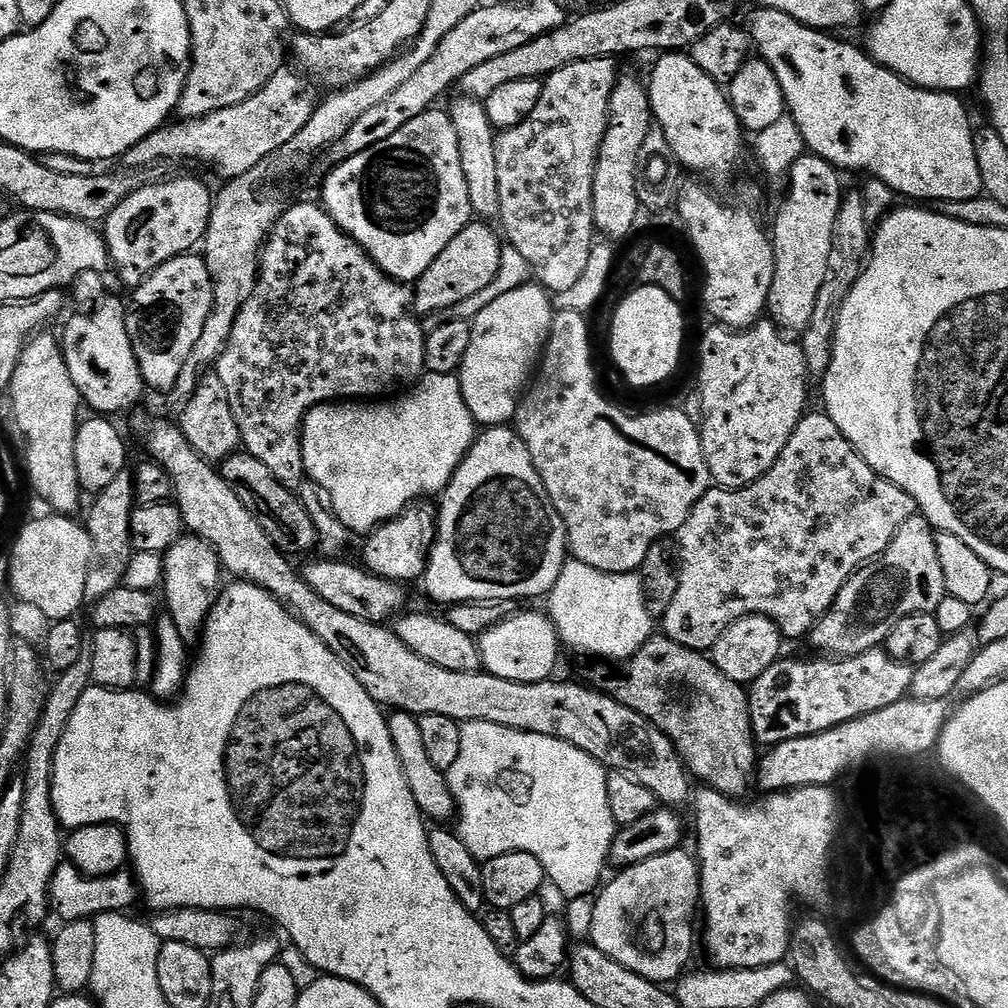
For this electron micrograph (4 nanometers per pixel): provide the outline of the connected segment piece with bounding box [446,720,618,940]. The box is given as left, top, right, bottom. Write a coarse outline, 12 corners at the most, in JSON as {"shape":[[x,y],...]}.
{"shape":[[461,723],[446,773],[481,862],[534,854],[591,935],[618,831],[586,750]]}

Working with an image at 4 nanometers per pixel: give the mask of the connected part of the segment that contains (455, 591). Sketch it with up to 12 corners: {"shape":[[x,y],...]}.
{"shape":[[515,427],[439,500],[443,606],[547,597],[569,555]]}

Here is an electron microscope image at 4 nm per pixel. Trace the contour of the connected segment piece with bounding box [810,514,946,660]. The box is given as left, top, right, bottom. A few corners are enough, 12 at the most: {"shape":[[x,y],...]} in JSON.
{"shape":[[911,516],[856,571],[810,641],[845,660],[904,616],[935,613],[946,582],[932,523]]}

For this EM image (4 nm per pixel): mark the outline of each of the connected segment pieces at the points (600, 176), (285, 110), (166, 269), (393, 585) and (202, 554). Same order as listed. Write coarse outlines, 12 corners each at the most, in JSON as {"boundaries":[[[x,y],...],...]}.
{"boundaries":[[[621,75],[596,159],[592,222],[627,241],[642,215],[638,150],[654,127],[645,81]],[[280,68],[258,94],[154,130],[122,157],[209,164],[224,180],[290,142],[316,109]],[[170,258],[127,301],[145,385],[171,393],[202,338],[214,282]],[[344,558],[302,568],[310,590],[353,618],[387,625],[405,585]],[[185,534],[163,553],[166,614],[201,639],[221,591],[215,549]]]}

